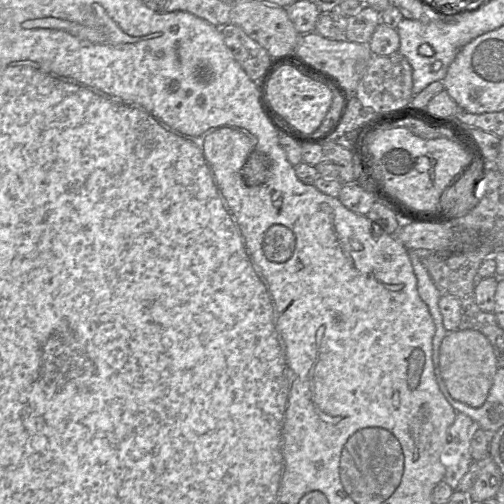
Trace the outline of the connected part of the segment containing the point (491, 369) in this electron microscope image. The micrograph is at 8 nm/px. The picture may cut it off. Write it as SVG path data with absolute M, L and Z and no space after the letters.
M475 329L448 332L440 345L439 366L451 397L473 408L478 408L485 402L499 368L491 343Z

